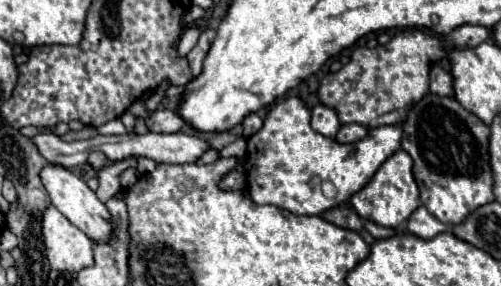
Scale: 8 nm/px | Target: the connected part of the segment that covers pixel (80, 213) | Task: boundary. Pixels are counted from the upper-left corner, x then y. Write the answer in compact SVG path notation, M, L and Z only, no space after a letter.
M48 165L40 171L40 179L42 179L42 185L46 187L50 199L52 199L52 205L72 223L76 225L82 233L86 233L92 241L110 241L110 223L108 223L108 209L106 205L102 205L96 197L94 191L88 189L88 185L76 177L72 171L68 171L66 167L60 167L60 165Z

